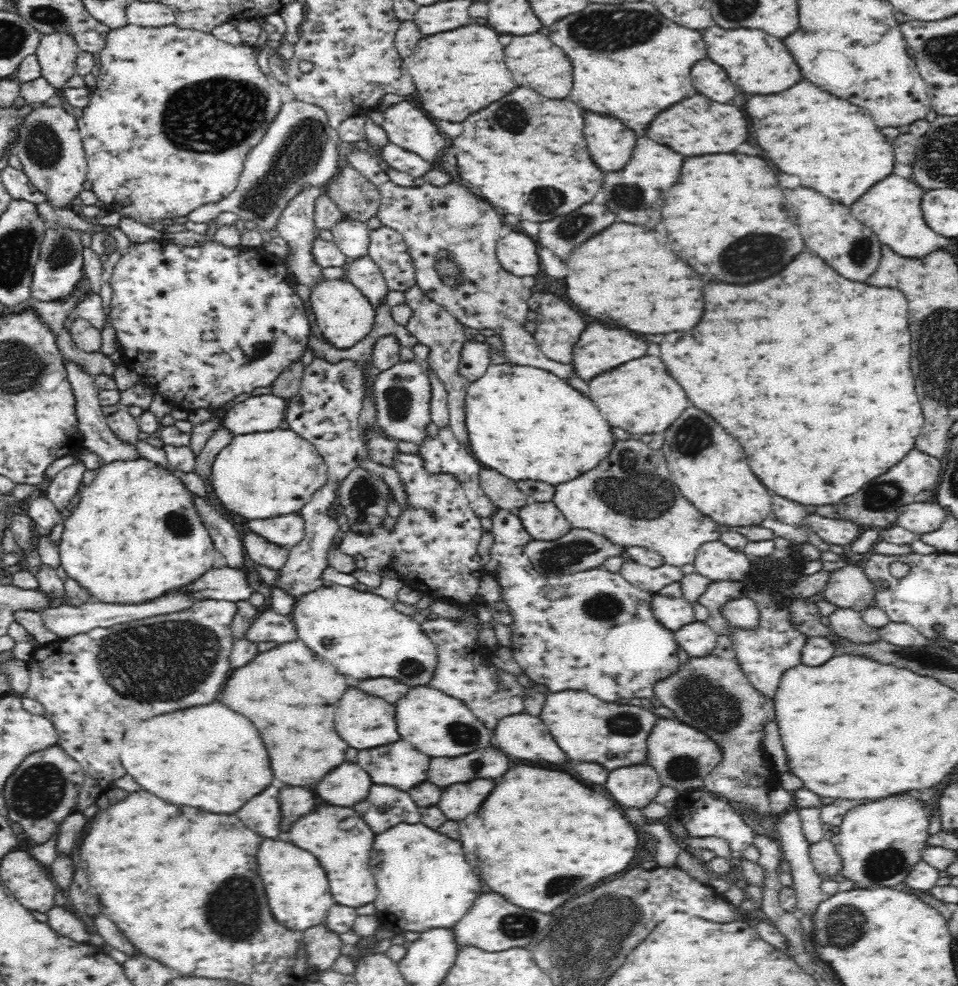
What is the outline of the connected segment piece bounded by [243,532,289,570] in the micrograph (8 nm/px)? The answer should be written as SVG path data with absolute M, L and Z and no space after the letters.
M248 532L243 540L243 548L254 564L264 566L268 570L280 570L289 557L289 550L268 544L264 539Z

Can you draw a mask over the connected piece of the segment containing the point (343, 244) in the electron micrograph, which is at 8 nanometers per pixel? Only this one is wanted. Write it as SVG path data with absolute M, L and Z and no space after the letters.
M340 221L331 233L337 247L348 259L358 258L367 253L369 245L369 228L360 221Z

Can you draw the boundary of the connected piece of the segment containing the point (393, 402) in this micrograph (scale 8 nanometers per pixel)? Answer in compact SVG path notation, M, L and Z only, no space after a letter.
M418 360L398 362L382 369L375 378L374 391L379 424L396 440L409 440L418 444L426 436L430 423L430 385Z

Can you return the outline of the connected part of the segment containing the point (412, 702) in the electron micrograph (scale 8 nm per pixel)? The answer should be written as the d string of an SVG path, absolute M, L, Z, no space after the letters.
M414 688L406 700L398 704L398 732L402 740L410 742L416 750L420 750L426 756L434 758L454 758L462 754L470 754L476 750L492 748L494 732L486 728L472 712L462 704L462 700L456 700L452 696L446 696L434 688Z

